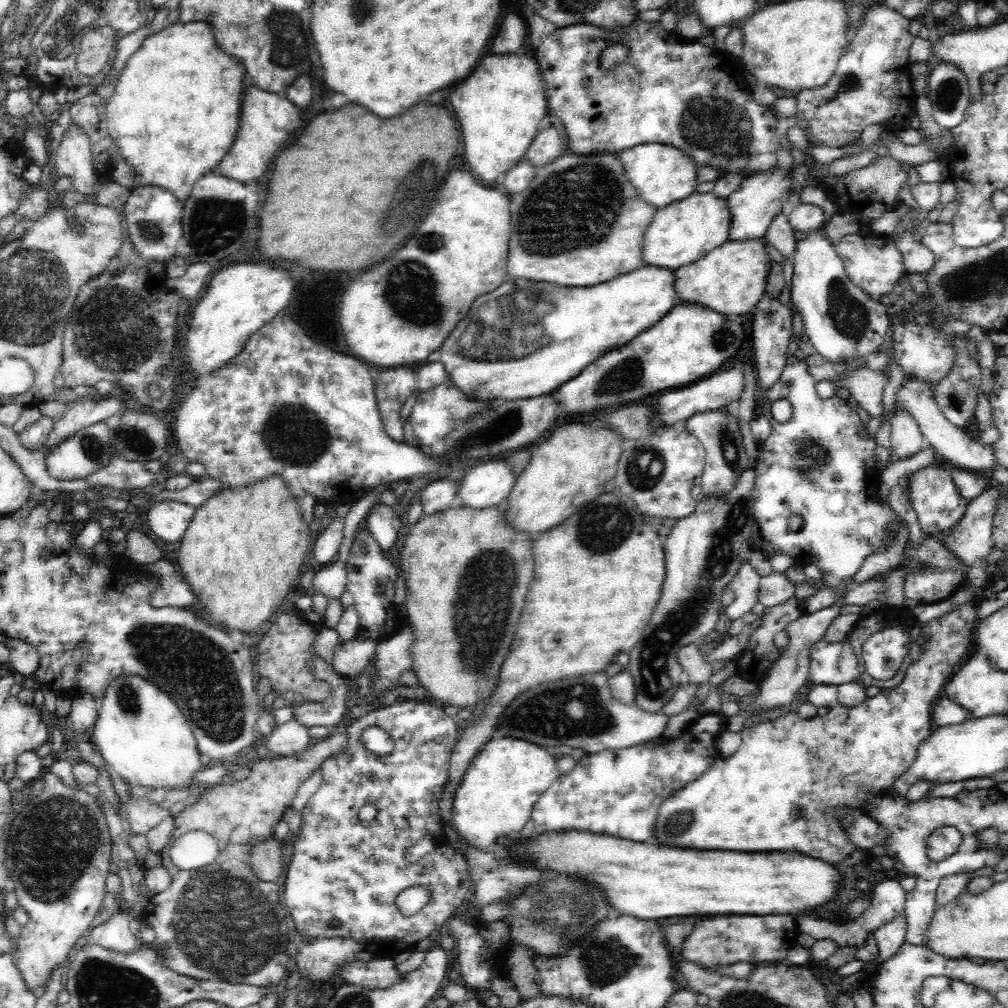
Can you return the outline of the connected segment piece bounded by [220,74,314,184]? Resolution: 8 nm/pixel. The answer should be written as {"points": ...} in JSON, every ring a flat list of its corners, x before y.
{"points":[[308,74,300,76,292,86,286,88,287,92,284,96,260,90,250,83,246,88,248,90,246,90,244,110,242,110,244,114,240,116,239,134,236,136,230,152,226,154,228,158,224,158,220,162,221,175,230,180,236,180,240,184,262,180,268,174,270,164,276,158,276,154,282,150,284,142,290,140,292,134,302,126,300,112,294,108,294,104,302,106,302,108,310,106,312,104,312,92,314,92,312,78]]}

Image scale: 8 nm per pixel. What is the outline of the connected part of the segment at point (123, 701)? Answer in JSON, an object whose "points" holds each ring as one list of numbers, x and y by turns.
{"points":[[122,676,122,678,116,678,106,690,104,699,98,707,91,742,100,750,106,764,124,778,127,790,141,791,147,788,189,790,195,782,196,772,202,770,204,762,198,750,195,734,188,726,184,716,176,708,176,704,166,694,156,690,156,686,148,684,147,680,142,680,137,676]]}

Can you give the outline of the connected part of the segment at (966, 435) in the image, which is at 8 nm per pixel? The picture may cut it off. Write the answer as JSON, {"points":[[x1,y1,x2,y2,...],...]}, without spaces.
{"points":[[907,376,904,382,897,392,896,405,904,405,906,411,910,411,914,415,920,425,924,445,934,447,938,451,940,460,946,462,951,468,956,467,976,473,990,472,991,464,995,461,991,446,984,446,981,441,973,439,968,429,957,427,948,421,935,405,929,386,925,382,920,379,911,380]]}

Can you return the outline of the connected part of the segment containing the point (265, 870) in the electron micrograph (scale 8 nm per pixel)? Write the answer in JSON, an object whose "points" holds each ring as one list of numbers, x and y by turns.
{"points":[[276,839,264,840,253,848,251,863,253,873,262,882,276,882,282,876,284,860,280,843]]}

